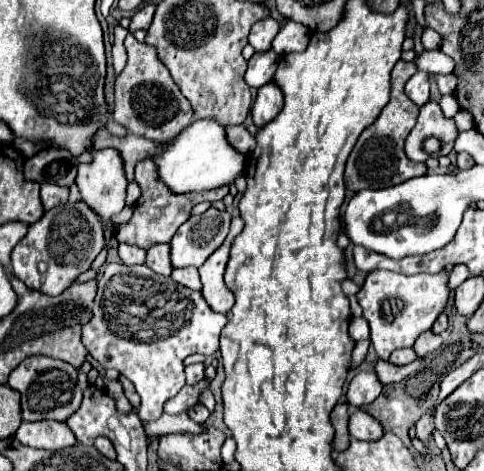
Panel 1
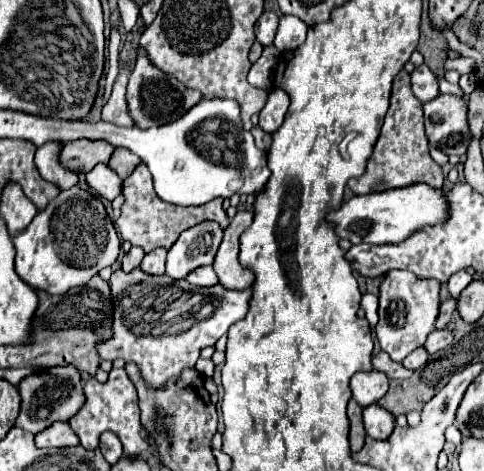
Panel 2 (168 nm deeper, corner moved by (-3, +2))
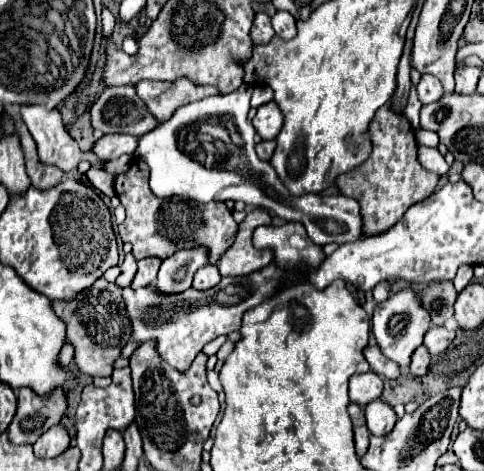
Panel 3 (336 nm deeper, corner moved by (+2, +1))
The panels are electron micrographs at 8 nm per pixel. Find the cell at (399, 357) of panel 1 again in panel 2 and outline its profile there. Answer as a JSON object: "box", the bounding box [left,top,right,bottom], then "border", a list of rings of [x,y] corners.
{"box":[403,347,429,369],"border":[[[417,347],[415,351],[411,351],[405,359],[403,359],[403,365],[407,367],[407,369],[421,369],[425,363],[427,363],[427,359],[429,359],[429,355],[427,355],[427,351],[423,349],[423,347]]]}

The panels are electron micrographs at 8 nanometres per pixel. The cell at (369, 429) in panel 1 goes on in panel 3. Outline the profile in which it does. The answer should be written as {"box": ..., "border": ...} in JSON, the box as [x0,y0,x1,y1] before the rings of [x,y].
{"box":[364,400,398,436],"border":[[[374,400],[370,402],[366,408],[364,408],[364,414],[366,414],[366,422],[368,422],[368,430],[376,436],[382,436],[382,434],[388,434],[398,416],[394,412],[394,408],[382,400]]]}

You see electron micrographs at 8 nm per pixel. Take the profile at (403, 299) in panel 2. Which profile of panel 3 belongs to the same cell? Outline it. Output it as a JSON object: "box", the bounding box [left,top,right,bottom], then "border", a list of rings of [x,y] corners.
{"box":[372,288,430,368],"border":[[[412,288],[402,290],[402,292],[394,292],[384,302],[376,304],[376,310],[372,316],[372,332],[376,336],[376,342],[382,350],[382,354],[386,358],[394,360],[400,368],[410,366],[410,358],[412,358],[414,350],[422,344],[428,328],[430,328],[428,312],[420,306],[420,302],[416,302],[416,294]]]}

